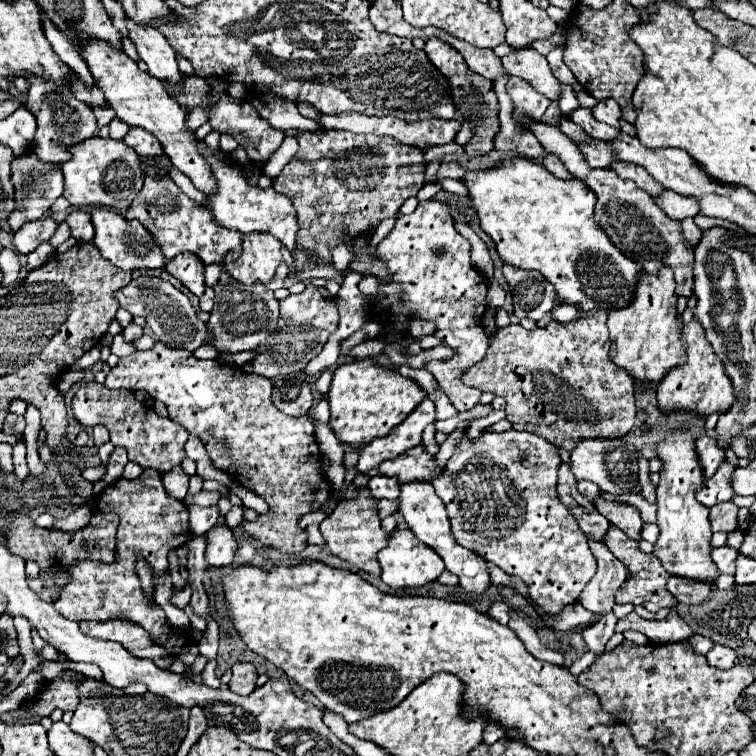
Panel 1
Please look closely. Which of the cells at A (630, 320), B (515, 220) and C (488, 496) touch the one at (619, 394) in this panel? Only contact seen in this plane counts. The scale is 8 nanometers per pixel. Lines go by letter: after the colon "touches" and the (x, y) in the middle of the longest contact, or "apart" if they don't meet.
A: touches (611, 347)
B: touches (594, 308)
C: touches (536, 435)

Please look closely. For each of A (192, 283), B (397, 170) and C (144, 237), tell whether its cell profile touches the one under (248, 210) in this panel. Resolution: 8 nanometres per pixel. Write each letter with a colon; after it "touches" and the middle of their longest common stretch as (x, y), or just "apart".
A: apart
B: touches (295, 213)
C: apart

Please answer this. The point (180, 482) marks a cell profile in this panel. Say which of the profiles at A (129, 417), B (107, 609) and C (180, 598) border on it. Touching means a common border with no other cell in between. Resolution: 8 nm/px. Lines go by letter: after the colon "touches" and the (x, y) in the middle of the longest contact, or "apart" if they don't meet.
A: touches (171, 469)
B: touches (167, 491)
C: apart

